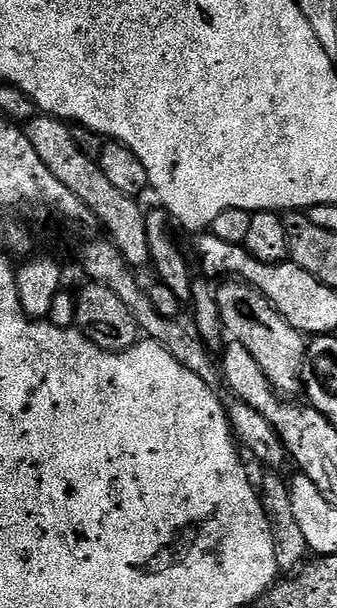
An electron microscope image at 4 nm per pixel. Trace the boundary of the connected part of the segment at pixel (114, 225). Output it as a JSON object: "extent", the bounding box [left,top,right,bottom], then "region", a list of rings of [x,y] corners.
{"extent":[24,114,150,270],"region":[[[45,114],[35,115],[29,124],[25,125],[24,131],[28,142],[40,154],[40,162],[88,206],[90,216],[98,219],[106,227],[105,235],[111,244],[120,250],[120,254],[130,263],[131,268],[141,270],[150,264],[150,251],[148,250],[148,230],[146,229],[146,212],[138,205],[139,201],[128,194],[120,194],[112,182],[108,182],[104,170],[100,170],[95,157],[84,154],[80,146],[76,146],[76,138],[71,125],[64,120],[57,120],[55,116]]]}

